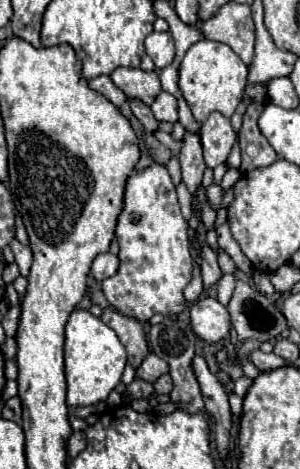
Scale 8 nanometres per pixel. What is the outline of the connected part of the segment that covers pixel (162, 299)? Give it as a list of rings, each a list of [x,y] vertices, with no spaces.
[[[154,162],[152,166],[140,172],[132,172],[128,176],[124,188],[124,208],[118,214],[118,224],[116,224],[116,240],[120,244],[120,252],[118,252],[120,266],[114,276],[102,282],[102,292],[106,300],[118,312],[132,316],[140,322],[148,322],[154,314],[164,314],[164,316],[180,314],[186,306],[184,288],[192,280],[192,254],[188,240],[188,222],[182,218],[180,204],[176,198],[176,188],[164,164]]]

